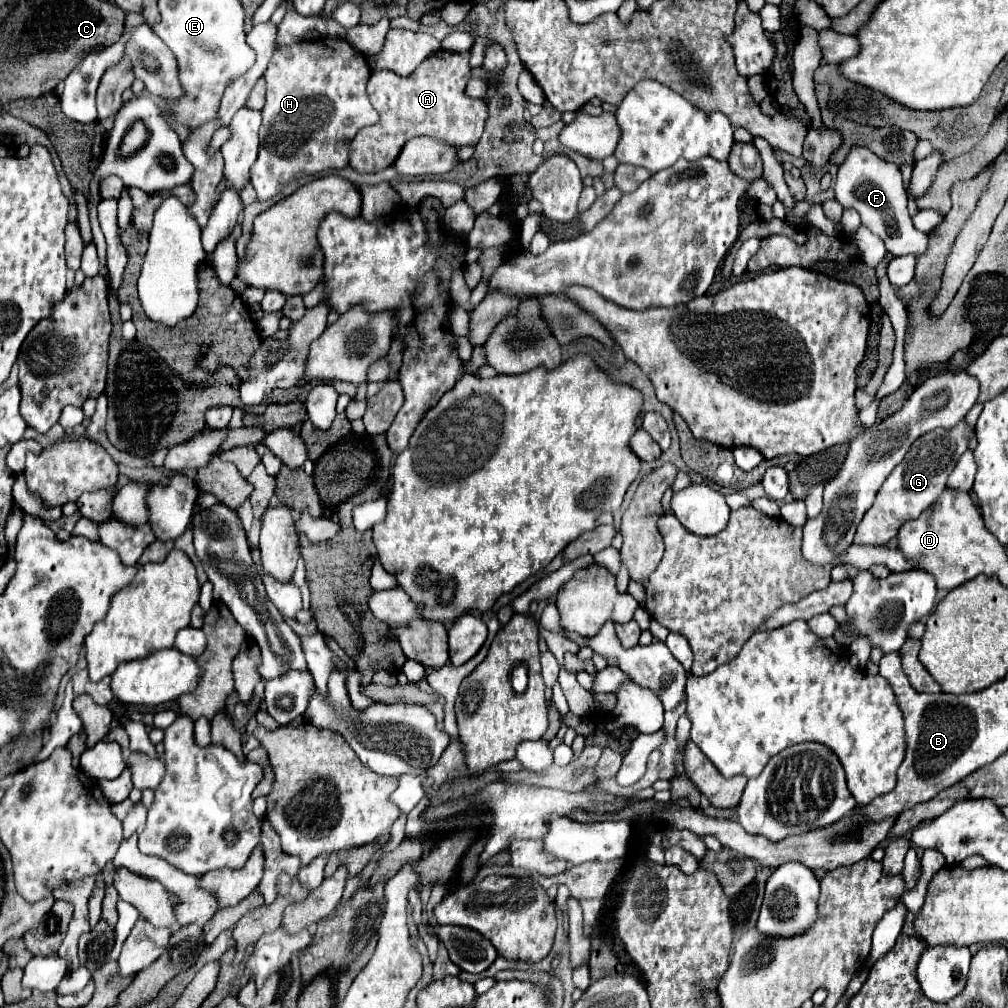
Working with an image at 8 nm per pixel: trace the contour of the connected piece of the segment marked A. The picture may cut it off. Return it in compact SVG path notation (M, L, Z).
M437 51L409 77L399 77L393 71L373 71L369 79L369 99L381 119L373 127L365 127L357 133L351 143L349 165L359 173L379 173L393 165L403 145L413 137L433 137L457 147L477 145L485 127L487 105L483 99L465 95L471 71L469 57L471 53Z

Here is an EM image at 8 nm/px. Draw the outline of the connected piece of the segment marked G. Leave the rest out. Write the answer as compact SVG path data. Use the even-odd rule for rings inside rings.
M961 421L959 425L955 425L949 431L937 429L933 433L933 437L931 437L931 433L923 433L911 445L909 453L905 455L905 461L901 461L891 471L891 475L879 489L873 505L867 509L867 513L863 515L863 519L857 527L855 543L887 543L889 539L893 539L897 535L899 527L905 521L917 519L921 515L921 511L931 507L937 501L937 497L943 493L947 477L951 475L959 457L967 451L969 435L971 435L969 425L965 421ZM947 439L949 439L949 443L947 443ZM931 441L933 441L933 445L931 445Z

